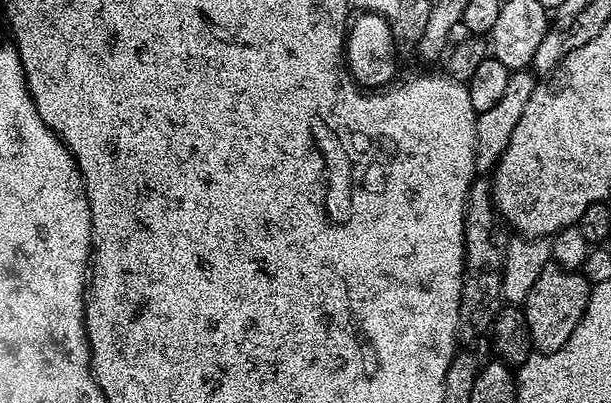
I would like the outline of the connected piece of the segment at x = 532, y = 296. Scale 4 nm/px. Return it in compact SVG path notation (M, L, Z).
M548 264L541 276L537 276L537 284L533 284L521 309L529 324L531 345L538 353L553 352L573 336L573 328L577 328L577 324L581 324L581 316L585 316L592 285L586 274L579 270L566 270L556 264Z

